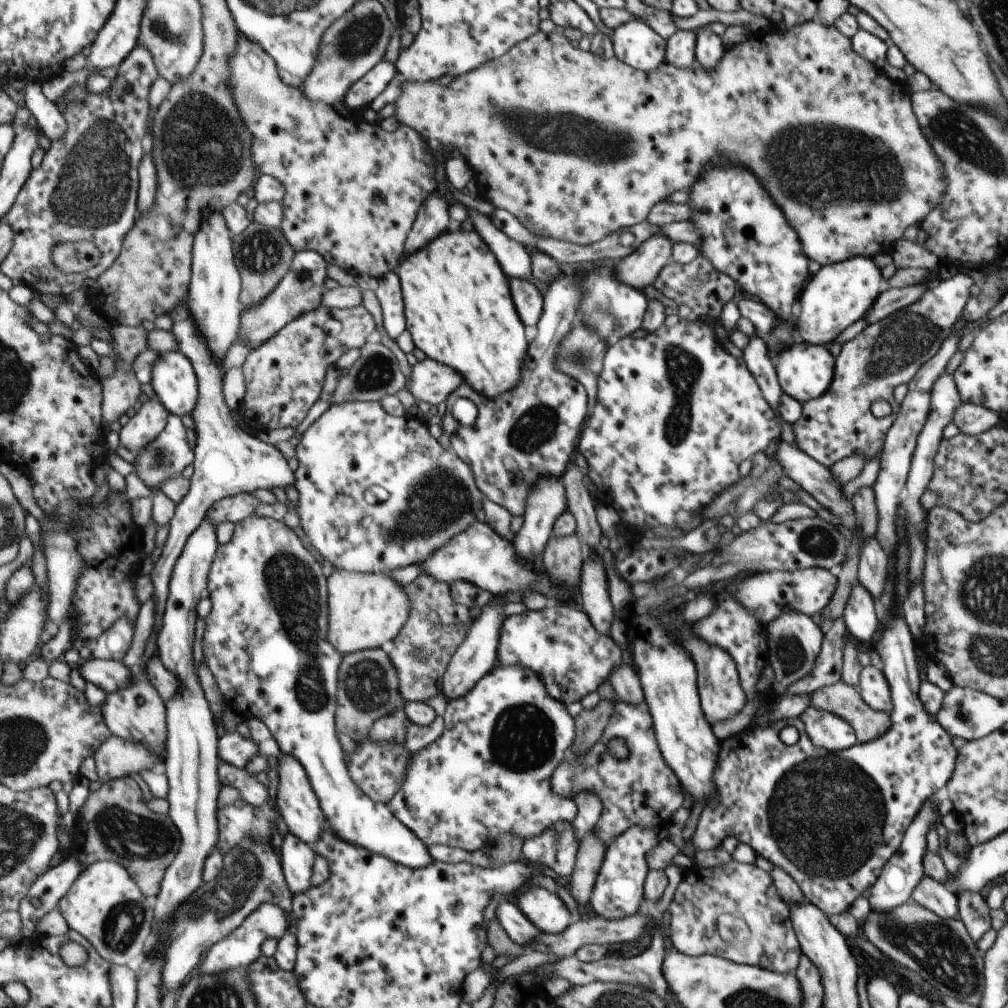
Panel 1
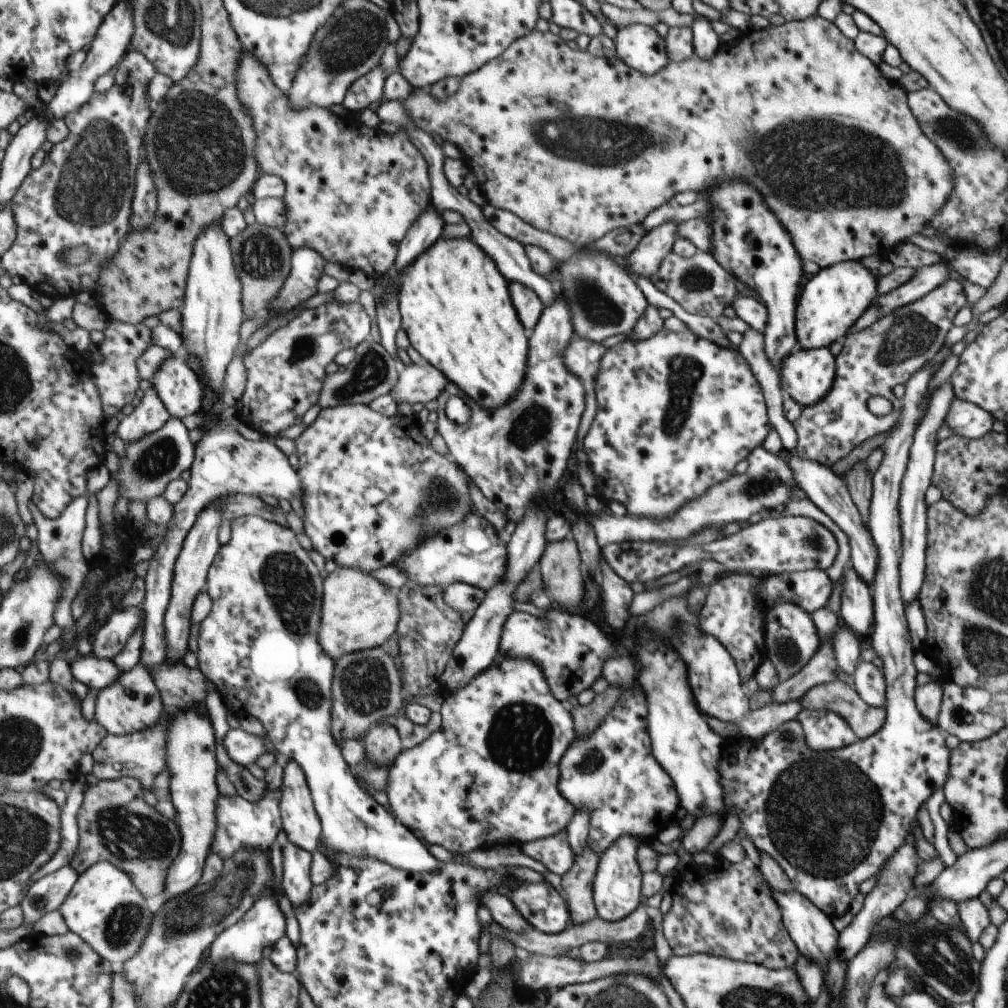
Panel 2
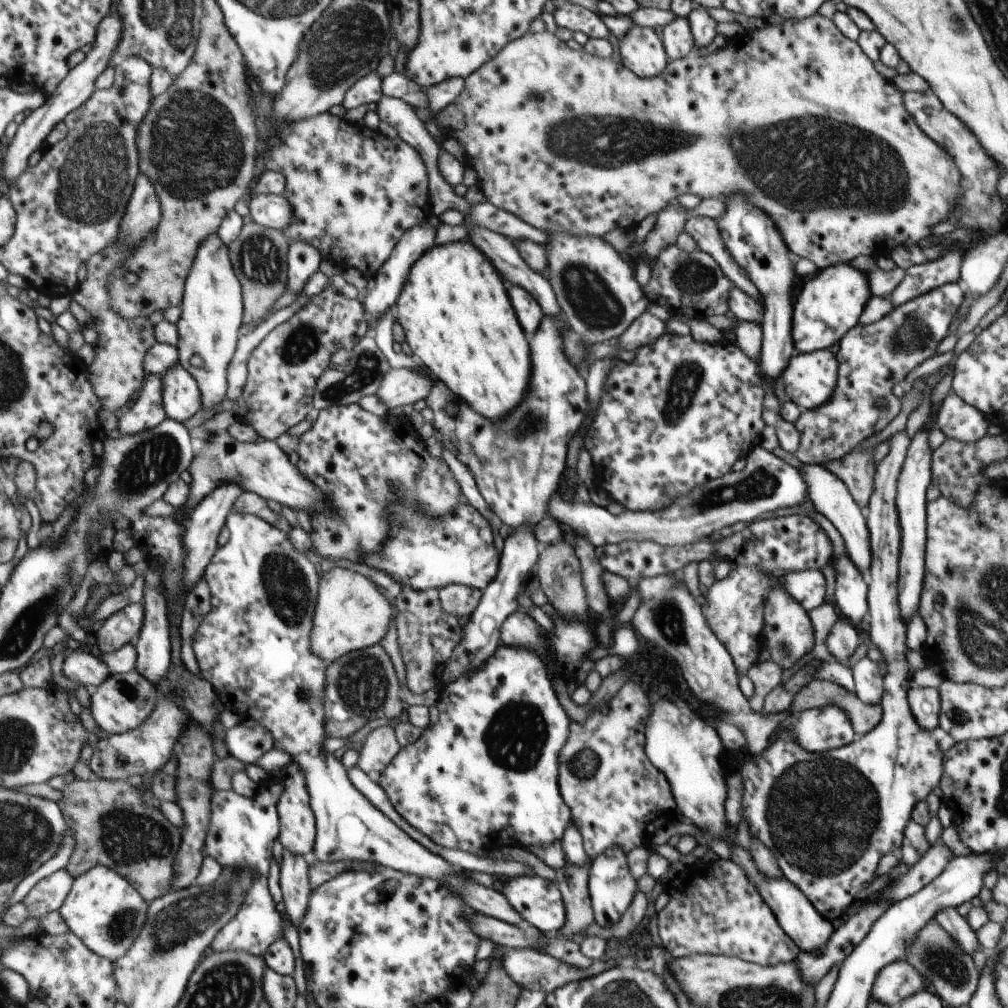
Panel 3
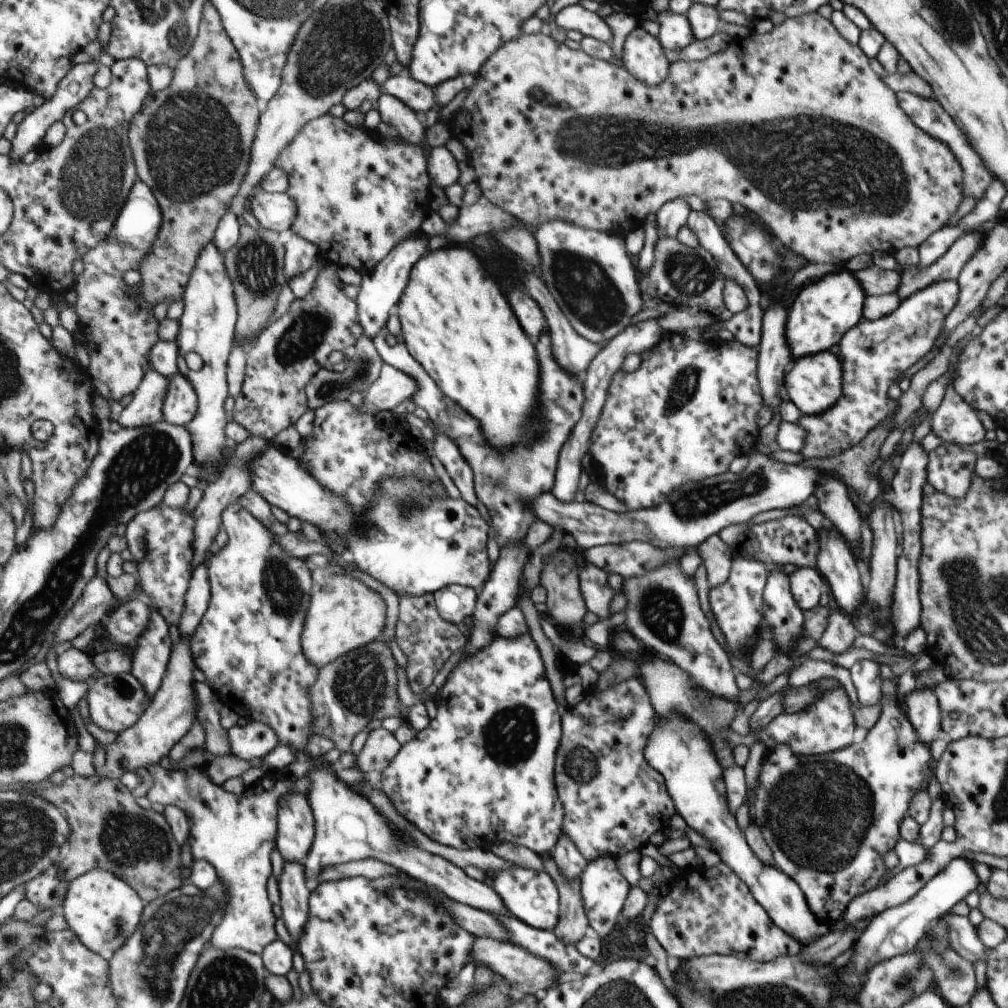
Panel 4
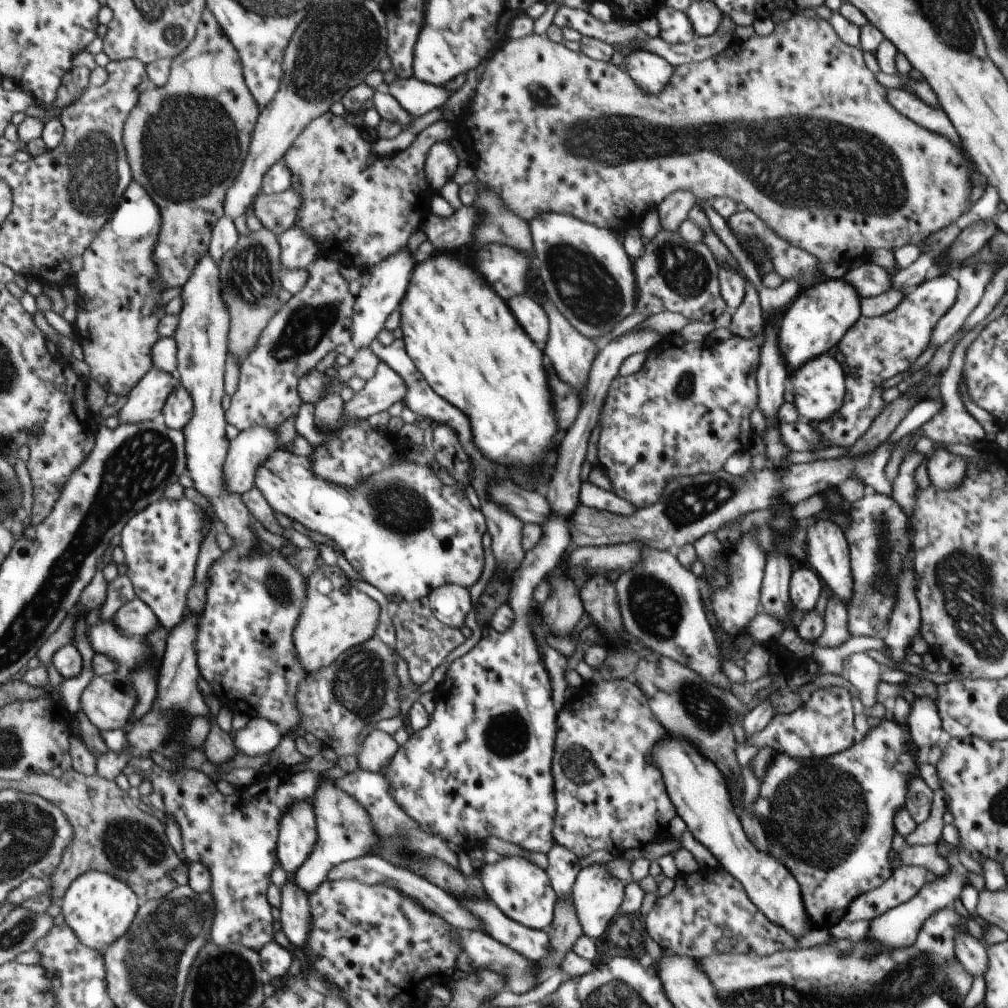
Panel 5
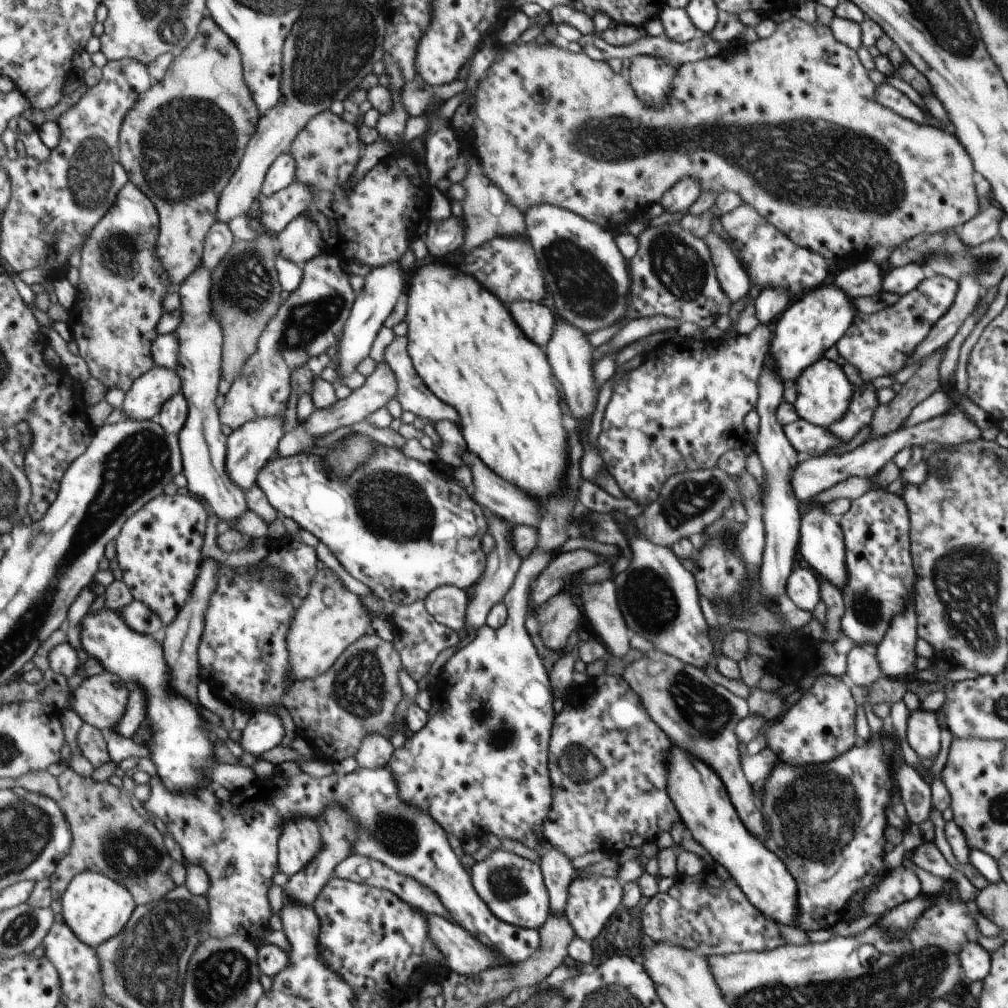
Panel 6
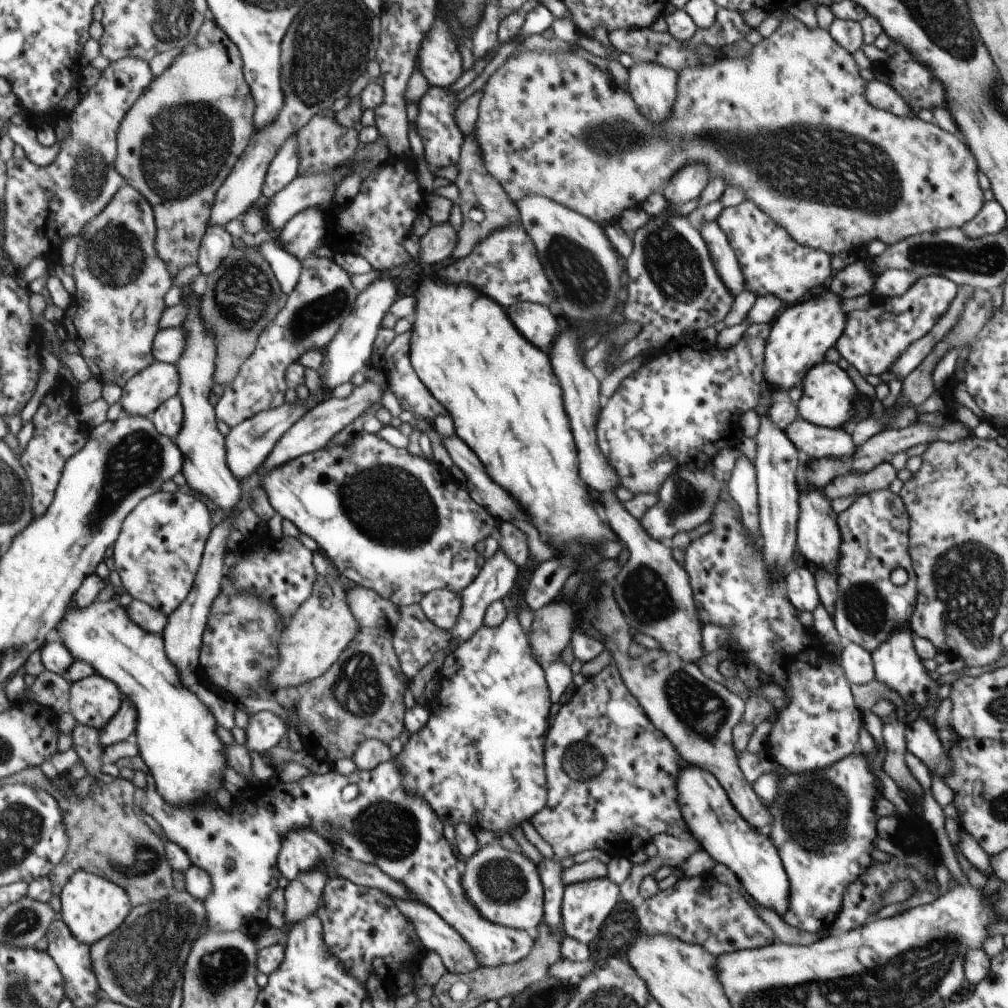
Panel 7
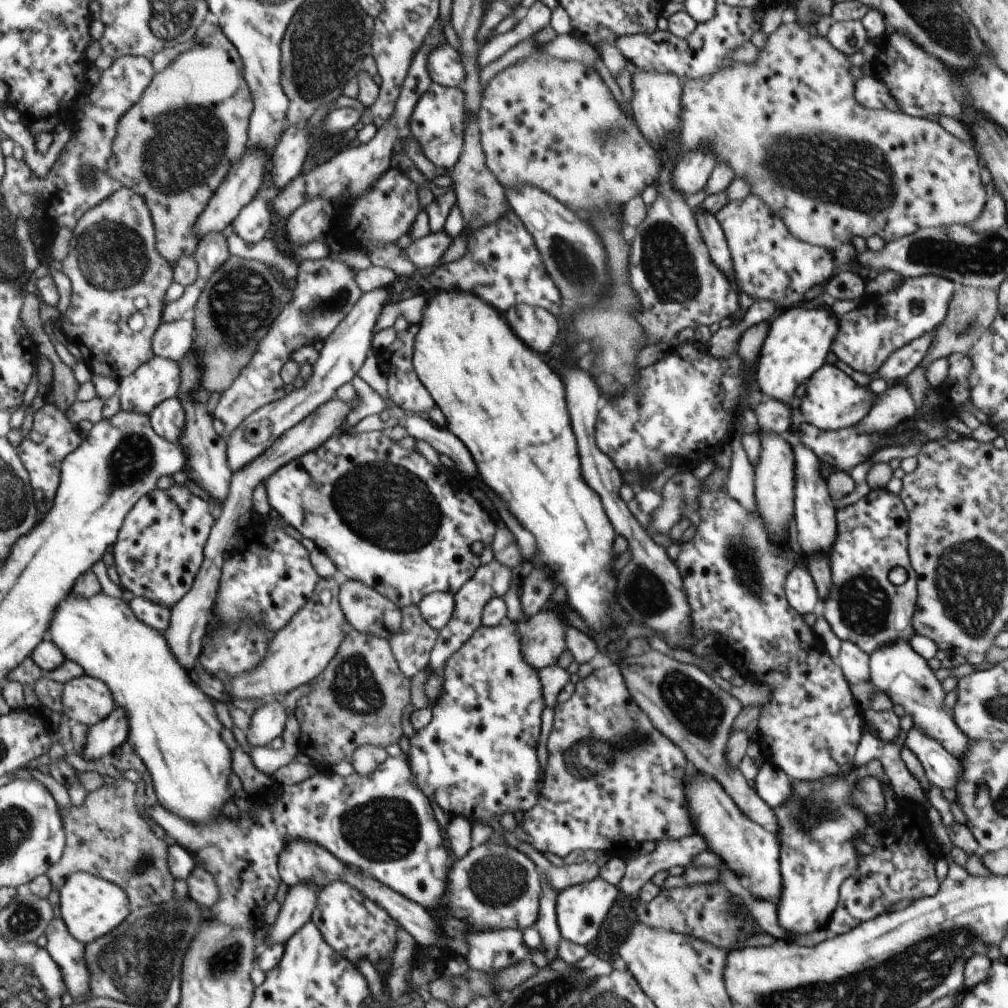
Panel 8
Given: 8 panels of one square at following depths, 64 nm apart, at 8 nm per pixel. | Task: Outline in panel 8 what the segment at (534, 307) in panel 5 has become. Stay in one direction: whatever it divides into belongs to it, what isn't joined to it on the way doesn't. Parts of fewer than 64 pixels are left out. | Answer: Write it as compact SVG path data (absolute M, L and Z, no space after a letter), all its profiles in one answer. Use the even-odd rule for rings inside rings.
M514 306L514 310L506 312L506 318L510 318L510 326L518 330L518 338L522 338L522 342L530 342L538 354L546 354L560 332L558 320L542 308Z

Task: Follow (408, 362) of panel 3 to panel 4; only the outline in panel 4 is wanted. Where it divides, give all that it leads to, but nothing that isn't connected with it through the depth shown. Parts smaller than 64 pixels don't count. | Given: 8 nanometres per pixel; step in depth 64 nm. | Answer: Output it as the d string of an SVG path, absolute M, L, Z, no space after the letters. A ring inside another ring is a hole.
M385 325L373 338L378 354L382 356L384 363L402 370L404 374L412 375L421 383L421 389L412 400L418 408L428 412L428 420L435 433L446 434L468 461L468 466L472 469L474 476L476 496L488 508L490 524L498 532L496 538L498 546L502 549L508 544L522 542L528 532L528 526L534 522L534 516L526 502L552 488L558 452L562 444L568 440L574 424L580 422L582 418L582 407L585 401L582 379L578 378L576 382L556 364L556 360L552 358L552 350L550 350L550 336L542 334L542 338L538 340L538 350L542 350L542 402L540 402L542 424L540 424L540 430L544 430L544 440L536 440L536 442L526 440L510 454L498 454L492 450L482 460L480 446L484 446L484 438L480 434L478 422L436 386L433 378L430 378L423 366L420 366L420 363L410 356L410 352L404 348L404 345L390 346L386 340L388 332ZM482 462L484 462L484 468L482 468Z

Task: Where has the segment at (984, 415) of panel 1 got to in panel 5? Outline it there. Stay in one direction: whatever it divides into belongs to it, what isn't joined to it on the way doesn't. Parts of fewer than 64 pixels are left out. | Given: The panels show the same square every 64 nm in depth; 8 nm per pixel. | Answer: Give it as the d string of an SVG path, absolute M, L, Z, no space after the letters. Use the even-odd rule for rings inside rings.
M976 325L973 330L970 330L967 334L959 340L952 350L950 364L948 368L941 374L938 378L938 385L940 388L940 394L942 395L942 408L936 413L929 421L920 426L917 431L913 434L918 434L918 436L926 436L938 444L968 444L975 445L980 440L984 439L985 433L982 426L977 420L966 410L966 407L962 401L962 397L959 392L959 384L963 378L963 366L964 356L966 349L972 344L972 341L980 334L982 327Z

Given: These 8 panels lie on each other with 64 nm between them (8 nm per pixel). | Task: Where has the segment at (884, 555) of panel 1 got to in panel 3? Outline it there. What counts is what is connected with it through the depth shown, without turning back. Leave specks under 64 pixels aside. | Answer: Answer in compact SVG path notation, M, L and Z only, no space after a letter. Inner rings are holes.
M796 463L796 466L801 469L800 474L806 482L806 500L810 500L813 508L826 516L834 524L836 530L842 534L848 558L857 563L858 570L862 570L862 572L870 570L870 564L873 561L873 550L865 510L858 506L857 501L850 494L849 487L833 471L828 470L823 465Z

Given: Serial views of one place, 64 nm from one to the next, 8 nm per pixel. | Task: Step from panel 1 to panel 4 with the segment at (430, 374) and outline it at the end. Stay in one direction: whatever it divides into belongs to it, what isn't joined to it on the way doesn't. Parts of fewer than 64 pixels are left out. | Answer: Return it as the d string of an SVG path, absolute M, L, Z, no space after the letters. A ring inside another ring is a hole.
M384 363L380 378L363 394L362 406L358 410L366 414L382 412L396 408L405 400L412 400L421 389L421 383L410 374L404 374L389 364Z

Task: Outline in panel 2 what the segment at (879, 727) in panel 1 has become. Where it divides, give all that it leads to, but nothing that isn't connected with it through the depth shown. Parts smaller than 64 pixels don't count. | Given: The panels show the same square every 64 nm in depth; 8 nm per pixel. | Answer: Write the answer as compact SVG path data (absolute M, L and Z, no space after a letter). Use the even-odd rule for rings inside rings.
M842 681L819 684L800 699L804 709L835 711L849 721L859 739L870 738L886 722L885 708L868 706L853 686Z

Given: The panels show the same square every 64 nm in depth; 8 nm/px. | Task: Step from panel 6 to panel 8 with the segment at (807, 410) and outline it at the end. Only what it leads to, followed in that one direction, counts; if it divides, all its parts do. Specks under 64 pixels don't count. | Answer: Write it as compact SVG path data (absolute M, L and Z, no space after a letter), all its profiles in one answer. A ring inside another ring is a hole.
M826 364L817 370L807 381L806 386L799 409L802 410L802 418L820 430L840 430L854 427L868 416L870 406L872 406L876 396L867 388L858 386L850 376L842 374L832 364Z

